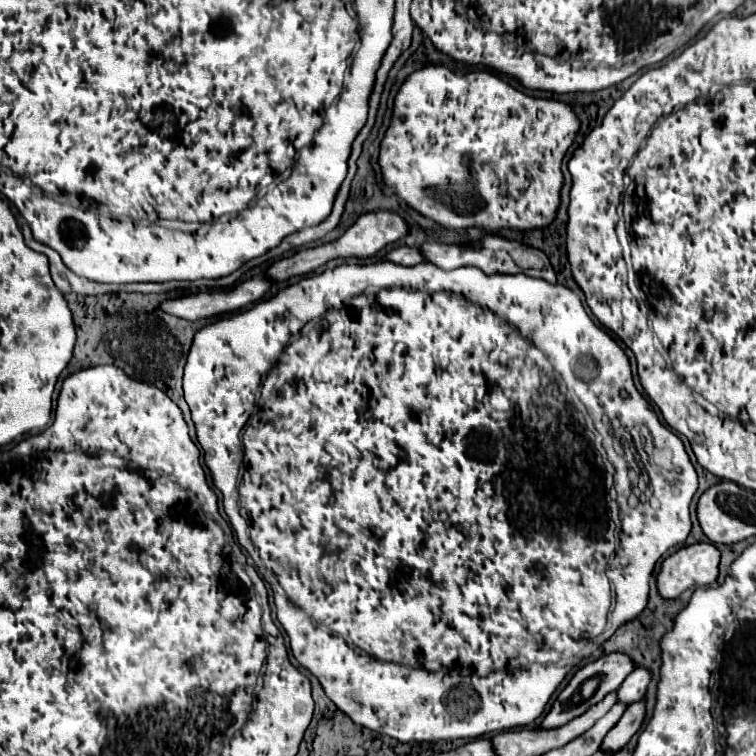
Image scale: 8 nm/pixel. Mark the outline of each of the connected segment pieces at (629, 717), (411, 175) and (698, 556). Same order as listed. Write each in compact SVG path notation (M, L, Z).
M640 699L638 703L632 703L626 709L626 713L616 723L616 727L604 737L602 749L612 751L612 753L618 751L618 749L622 749L630 741L630 737L640 729L644 717L646 717L646 699Z
M428 65L422 71L412 73L404 85L400 87L396 101L394 101L394 117L392 125L386 131L386 137L380 147L380 167L384 175L384 183L396 189L396 195L404 199L410 207L420 211L422 215L434 219L442 227L448 229L466 229L466 227L484 227L498 231L502 227L512 227L512 229L534 229L534 227L546 227L554 217L556 209L560 205L560 189L562 189L562 159L568 151L568 147L574 143L574 135L580 129L580 121L576 113L572 111L570 105L558 103L558 101L548 101L548 99L534 99L524 95L522 91L510 87L506 81L496 77L494 73L488 71L474 71L468 75L456 75L450 69L442 65Z
M694 543L674 551L664 559L656 579L664 599L676 599L682 591L696 585L714 585L718 581L720 551L712 543Z

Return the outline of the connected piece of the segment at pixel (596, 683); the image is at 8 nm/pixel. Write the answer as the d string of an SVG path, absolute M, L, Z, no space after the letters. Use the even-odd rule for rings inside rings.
M606 653L606 655L602 655L600 659L596 659L596 661L588 663L588 665L584 665L582 669L576 671L576 675L572 677L572 681L570 681L570 683L566 685L566 689L558 695L558 699L554 701L550 713L544 717L542 727L562 727L562 725L566 725L568 721L580 717L580 715L586 713L592 705L596 705L598 701L602 701L608 693L616 691L616 689L622 685L622 681L630 675L630 671L634 671L634 667L636 667L636 663L634 663L632 657L626 655L626 653Z

